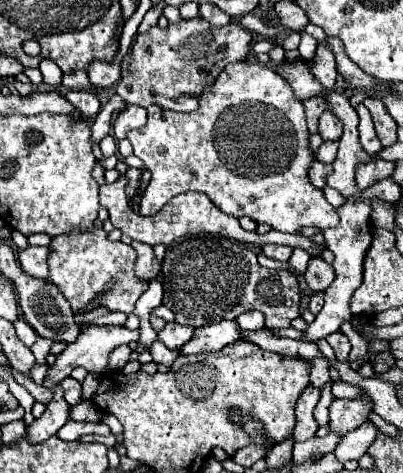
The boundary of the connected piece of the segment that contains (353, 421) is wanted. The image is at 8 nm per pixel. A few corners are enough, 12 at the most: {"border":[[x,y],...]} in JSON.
{"border":[[333,400],[331,430],[343,436],[369,420],[373,402]]}

